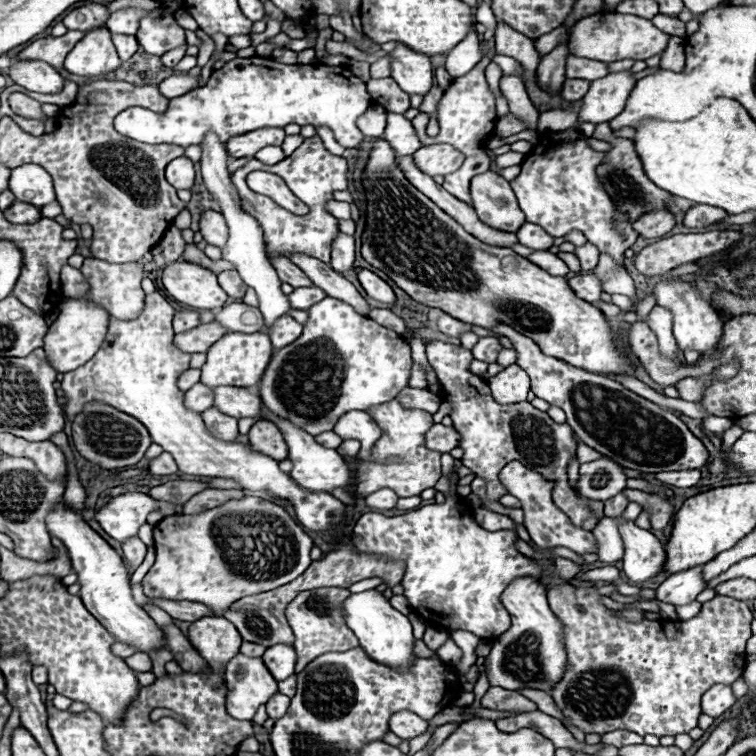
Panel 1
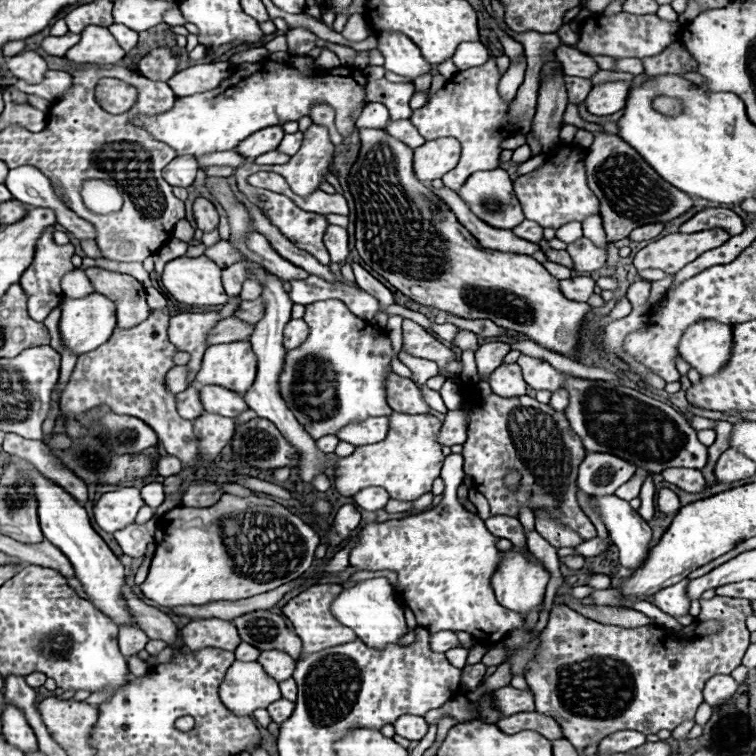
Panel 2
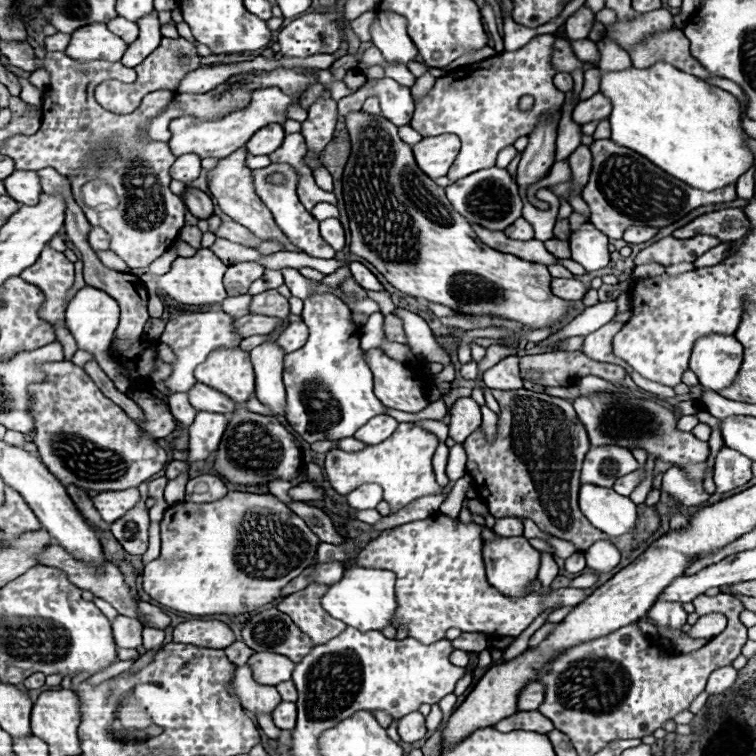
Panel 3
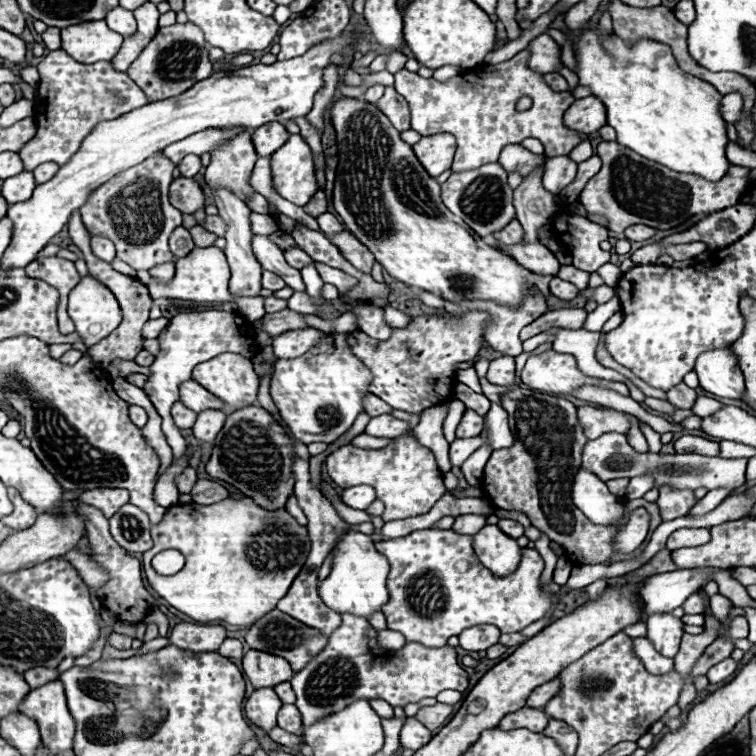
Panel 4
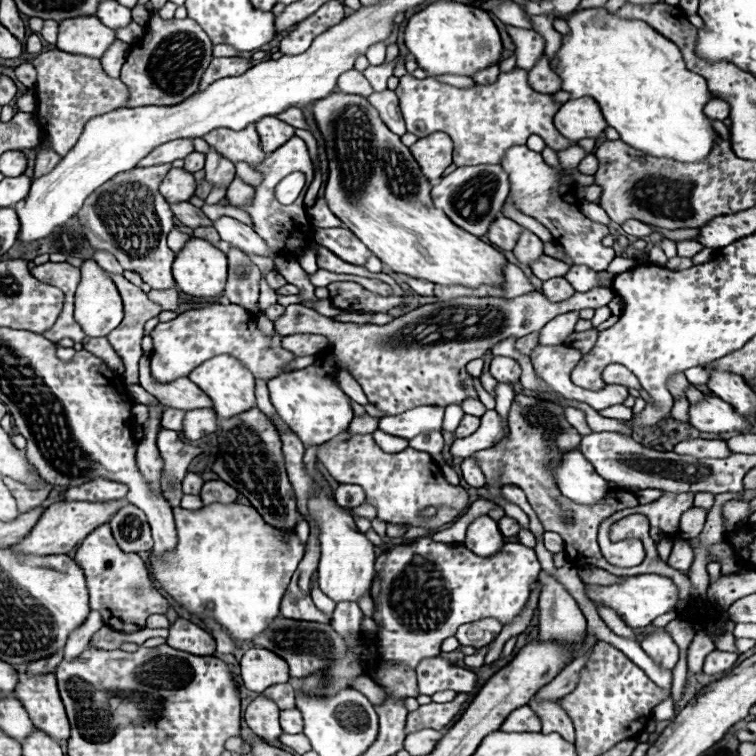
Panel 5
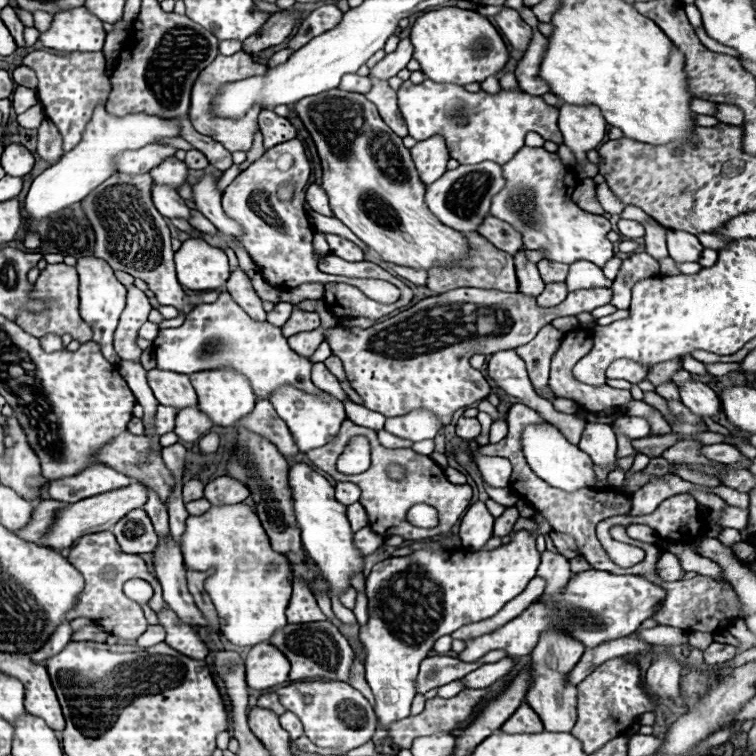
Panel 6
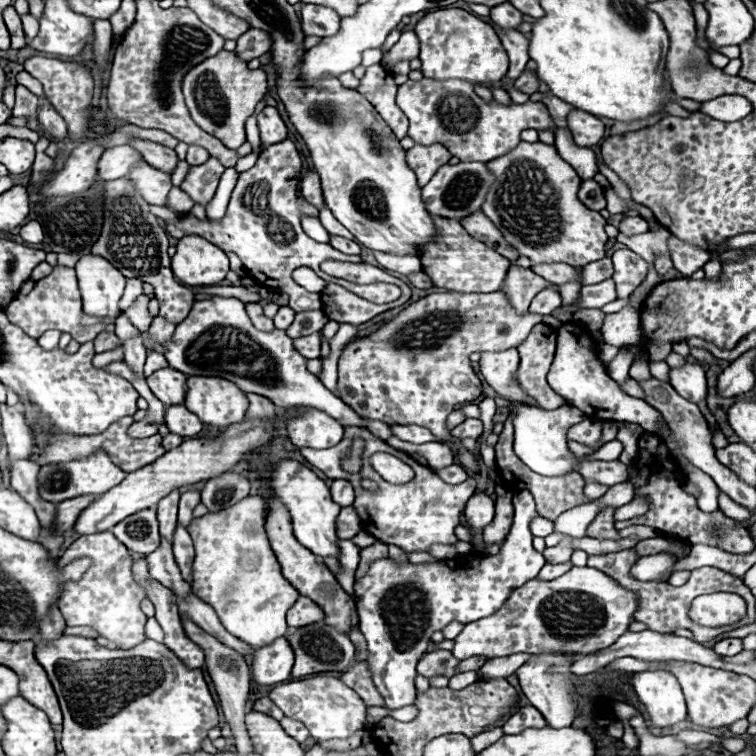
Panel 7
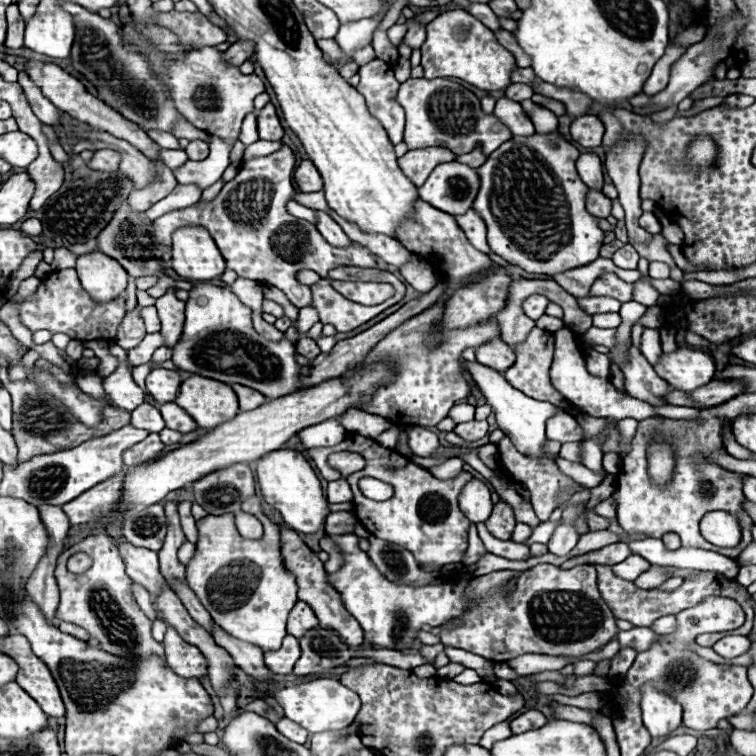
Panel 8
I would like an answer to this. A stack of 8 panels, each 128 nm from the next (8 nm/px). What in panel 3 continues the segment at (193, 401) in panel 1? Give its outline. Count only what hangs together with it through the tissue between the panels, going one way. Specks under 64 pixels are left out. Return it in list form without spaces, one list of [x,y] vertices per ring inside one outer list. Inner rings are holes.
[[[172,394],[170,396],[170,402],[172,402],[172,414],[174,418],[184,424],[184,426],[190,426],[196,418],[196,410],[188,404],[188,396],[186,394]]]

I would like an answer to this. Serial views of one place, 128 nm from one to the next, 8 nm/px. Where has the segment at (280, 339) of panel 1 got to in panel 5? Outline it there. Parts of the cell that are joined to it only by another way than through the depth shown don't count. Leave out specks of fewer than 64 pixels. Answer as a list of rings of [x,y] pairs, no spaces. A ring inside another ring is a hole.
[[[296,334],[296,336],[284,336],[282,344],[286,350],[290,350],[294,356],[310,356],[326,348],[328,340],[324,336],[308,336],[308,334]]]

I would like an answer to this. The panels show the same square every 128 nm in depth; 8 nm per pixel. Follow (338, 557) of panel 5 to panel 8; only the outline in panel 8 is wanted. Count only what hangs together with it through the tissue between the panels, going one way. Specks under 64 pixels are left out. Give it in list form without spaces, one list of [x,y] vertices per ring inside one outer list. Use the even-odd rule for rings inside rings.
[[[280,448],[276,452],[268,452],[260,460],[256,460],[256,478],[264,500],[282,514],[284,522],[290,528],[302,534],[316,534],[324,530],[324,520],[330,514],[328,502],[322,494],[322,486],[316,472],[300,450]]]

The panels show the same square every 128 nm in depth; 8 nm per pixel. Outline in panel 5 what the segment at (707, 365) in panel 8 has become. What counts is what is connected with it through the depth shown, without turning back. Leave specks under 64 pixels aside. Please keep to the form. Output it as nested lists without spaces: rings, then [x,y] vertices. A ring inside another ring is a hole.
[[[704,394],[704,400],[692,404],[688,416],[694,428],[710,434],[724,434],[724,432],[746,434],[750,428],[750,422],[746,418],[736,416],[730,404],[724,404],[724,400],[712,394]]]

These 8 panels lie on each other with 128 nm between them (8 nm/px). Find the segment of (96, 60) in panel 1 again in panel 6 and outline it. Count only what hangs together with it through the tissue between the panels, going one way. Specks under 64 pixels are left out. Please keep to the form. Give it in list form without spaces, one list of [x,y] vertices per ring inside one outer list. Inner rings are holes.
[[[84,6],[56,12],[50,28],[40,34],[46,48],[60,52],[100,52],[106,32],[102,20],[96,20]]]

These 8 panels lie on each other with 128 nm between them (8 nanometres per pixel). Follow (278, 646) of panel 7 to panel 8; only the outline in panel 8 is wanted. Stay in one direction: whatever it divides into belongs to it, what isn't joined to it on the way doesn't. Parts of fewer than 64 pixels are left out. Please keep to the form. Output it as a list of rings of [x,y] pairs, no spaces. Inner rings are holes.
[[[286,636],[282,642],[280,650],[272,650],[272,652],[264,652],[264,660],[266,666],[276,672],[276,674],[290,674],[294,664],[300,658],[300,644],[294,636]]]

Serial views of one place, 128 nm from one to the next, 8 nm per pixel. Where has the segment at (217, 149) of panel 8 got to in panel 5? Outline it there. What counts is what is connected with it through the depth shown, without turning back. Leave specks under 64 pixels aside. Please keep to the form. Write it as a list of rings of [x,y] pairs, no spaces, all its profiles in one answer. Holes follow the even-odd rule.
[[[222,216],[218,220],[214,220],[214,228],[218,230],[220,238],[224,242],[230,242],[232,246],[242,248],[248,254],[260,254],[260,256],[270,256],[268,246],[264,244],[264,240],[246,224],[230,218],[230,216]]]

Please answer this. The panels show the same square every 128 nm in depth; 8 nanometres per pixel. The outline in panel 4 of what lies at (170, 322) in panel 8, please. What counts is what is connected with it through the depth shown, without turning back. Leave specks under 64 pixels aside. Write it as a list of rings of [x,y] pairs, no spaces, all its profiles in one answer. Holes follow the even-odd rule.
[[[150,156],[144,164],[132,166],[106,182],[106,192],[94,192],[90,202],[80,208],[82,222],[90,236],[104,236],[114,242],[116,256],[134,270],[150,270],[164,262],[176,262],[168,248],[168,238],[182,224],[182,212],[168,202],[168,186],[172,182],[174,164],[160,156]],[[124,192],[124,208],[122,208]]]

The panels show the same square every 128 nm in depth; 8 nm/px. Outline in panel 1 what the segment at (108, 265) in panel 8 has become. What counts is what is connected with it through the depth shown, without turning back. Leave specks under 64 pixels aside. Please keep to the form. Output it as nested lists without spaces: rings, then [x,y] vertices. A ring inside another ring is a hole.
[[[62,300],[60,314],[56,322],[48,328],[48,334],[44,338],[44,350],[48,352],[48,362],[62,374],[78,368],[80,364],[86,364],[88,358],[98,352],[98,348],[104,342],[106,330],[108,330],[110,314],[100,304],[88,302],[88,300]]]

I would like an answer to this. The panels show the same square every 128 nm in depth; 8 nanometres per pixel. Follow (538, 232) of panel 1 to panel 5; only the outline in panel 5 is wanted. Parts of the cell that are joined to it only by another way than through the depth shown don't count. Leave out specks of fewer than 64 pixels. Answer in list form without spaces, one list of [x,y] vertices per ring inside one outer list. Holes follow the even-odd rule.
[[[500,216],[498,220],[494,220],[494,224],[490,226],[490,230],[488,230],[486,236],[498,248],[502,248],[502,250],[514,250],[520,234],[522,234],[522,226],[520,224],[516,224],[510,218]]]

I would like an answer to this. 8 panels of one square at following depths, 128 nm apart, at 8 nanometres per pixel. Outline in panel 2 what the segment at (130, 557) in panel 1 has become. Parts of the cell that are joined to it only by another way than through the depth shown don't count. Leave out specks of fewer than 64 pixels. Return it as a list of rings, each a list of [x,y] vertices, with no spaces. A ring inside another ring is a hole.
[[[148,520],[146,524],[134,522],[122,530],[116,530],[114,538],[126,556],[142,558],[146,552],[146,546],[154,542],[154,532],[156,532],[156,520]]]

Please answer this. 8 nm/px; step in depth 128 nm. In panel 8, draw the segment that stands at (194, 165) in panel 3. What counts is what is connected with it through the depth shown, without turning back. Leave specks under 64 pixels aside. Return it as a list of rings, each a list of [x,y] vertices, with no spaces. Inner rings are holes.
[[[192,140],[186,146],[186,154],[190,160],[204,160],[208,156],[208,144],[204,140]]]

